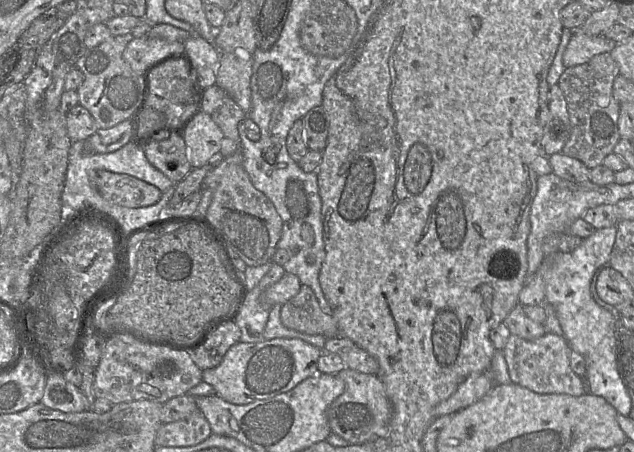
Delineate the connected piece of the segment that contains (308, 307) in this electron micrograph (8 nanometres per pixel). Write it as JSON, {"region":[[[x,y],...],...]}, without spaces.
{"region":[[[301,285],[299,292],[281,307],[282,324],[292,330],[309,335],[333,338],[339,335],[334,317],[324,313],[313,290]]]}

